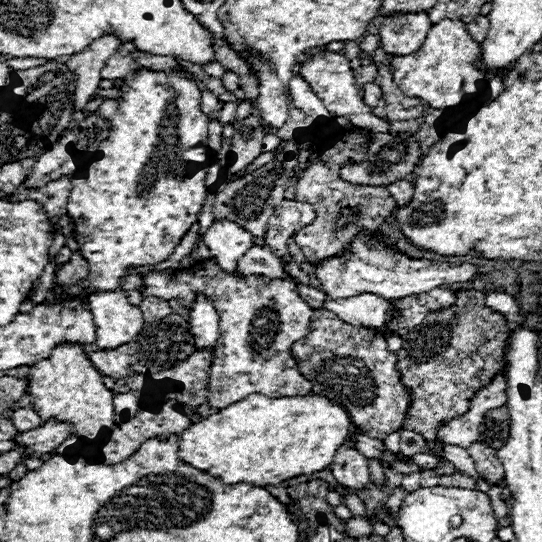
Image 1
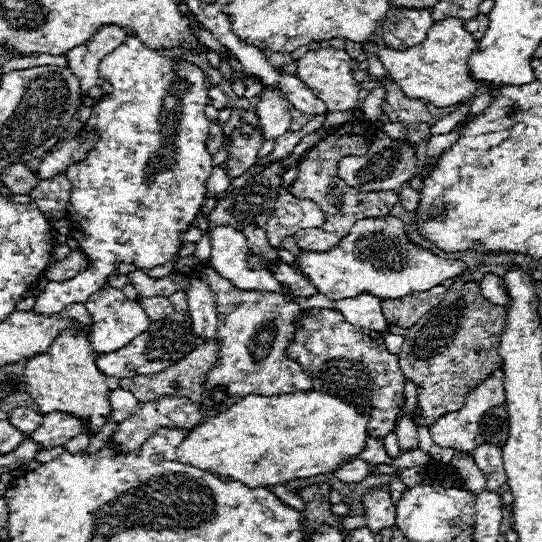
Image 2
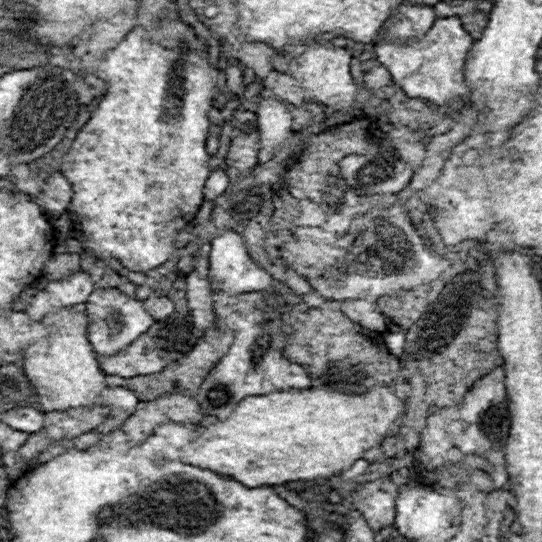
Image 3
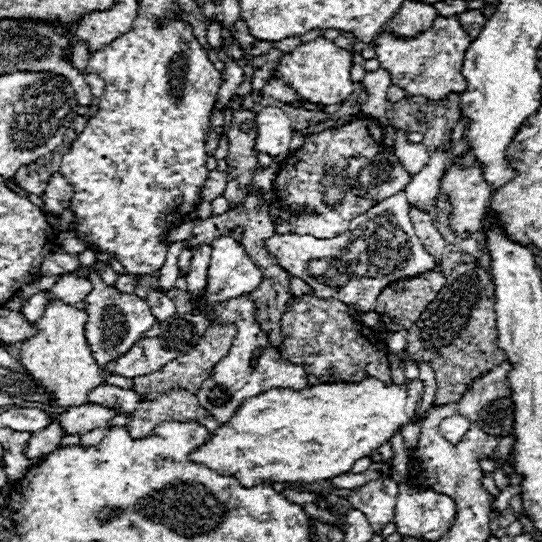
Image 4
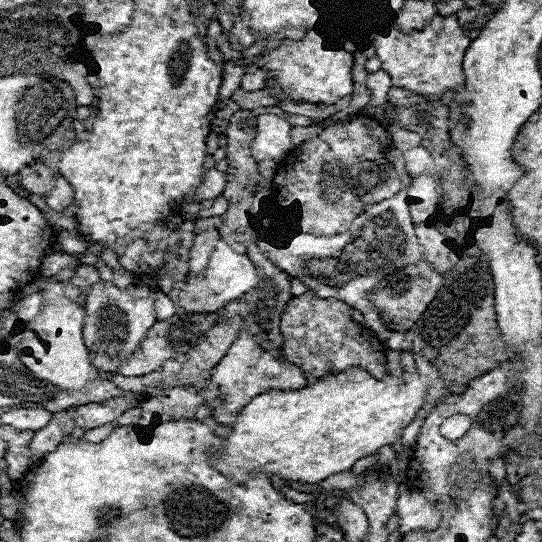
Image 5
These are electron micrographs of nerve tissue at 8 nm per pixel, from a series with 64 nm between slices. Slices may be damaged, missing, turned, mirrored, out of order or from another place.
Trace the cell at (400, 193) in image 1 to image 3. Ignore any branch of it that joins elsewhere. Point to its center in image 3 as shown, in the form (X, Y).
(415, 205)

